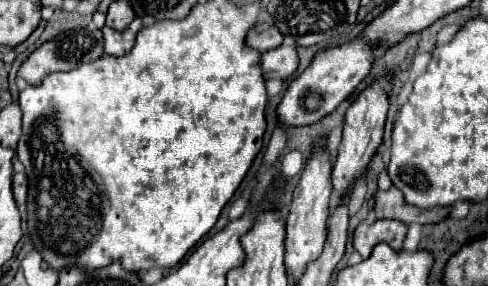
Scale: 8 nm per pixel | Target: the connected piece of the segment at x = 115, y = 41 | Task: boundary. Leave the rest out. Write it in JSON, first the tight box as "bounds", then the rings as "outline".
{"bounds":[103,18,143,56],"outline":[[[135,18],[135,20],[131,22],[129,30],[125,30],[125,32],[117,32],[117,30],[105,26],[105,28],[103,28],[105,52],[111,54],[111,56],[123,56],[123,54],[127,54],[127,52],[131,50],[131,46],[133,46],[135,34],[137,34],[141,28],[143,28],[141,18]]]}

